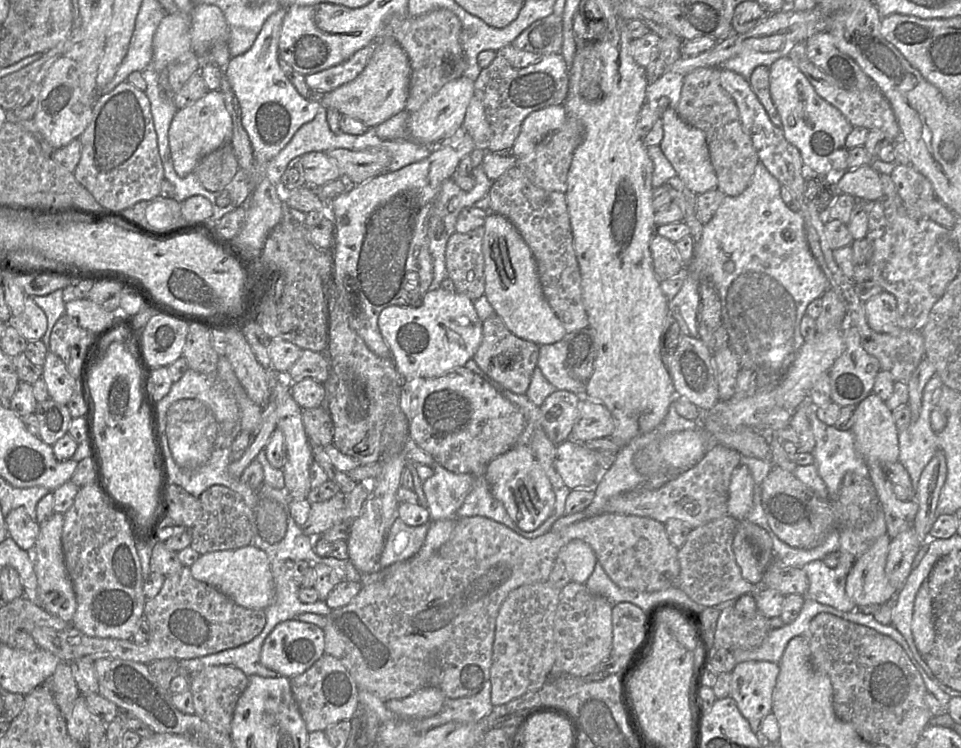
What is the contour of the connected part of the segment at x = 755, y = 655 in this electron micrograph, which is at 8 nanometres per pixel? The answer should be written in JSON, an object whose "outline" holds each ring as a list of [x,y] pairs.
{"outline":[[[805,597],[797,618],[789,624],[771,629],[761,645],[751,649],[737,648],[728,651],[731,651],[736,663],[745,661],[768,661],[778,663],[787,643],[792,638],[802,635],[807,630],[814,616],[822,612],[837,616],[836,611],[843,614],[841,610]]]}

